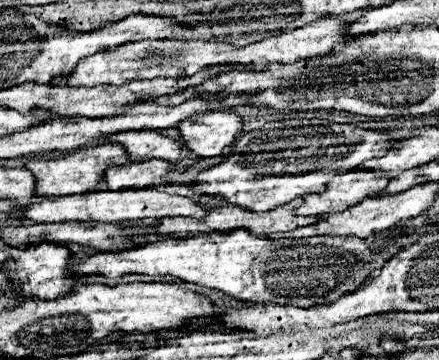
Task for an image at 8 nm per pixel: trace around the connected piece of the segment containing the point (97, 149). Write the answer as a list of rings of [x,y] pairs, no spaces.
[[[98,144],[80,148],[68,156],[54,160],[30,160],[26,166],[36,176],[36,194],[40,196],[66,196],[66,194],[82,194],[94,190],[94,186],[104,178],[104,170],[110,164],[128,164],[128,154],[120,144]]]

